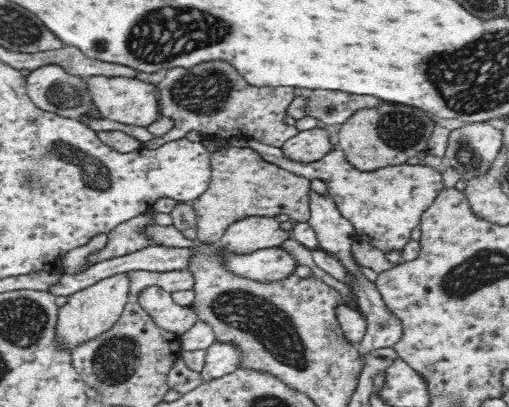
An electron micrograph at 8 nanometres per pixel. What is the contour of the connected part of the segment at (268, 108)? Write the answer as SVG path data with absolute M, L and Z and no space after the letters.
M219 60L197 64L191 70L171 68L166 75L157 85L160 114L173 118L174 127L142 143L142 148L157 150L167 142L185 137L191 130L198 130L213 138L255 138L281 149L286 140L298 133L294 126L283 123L287 105L294 99L293 87L251 87L231 66Z

